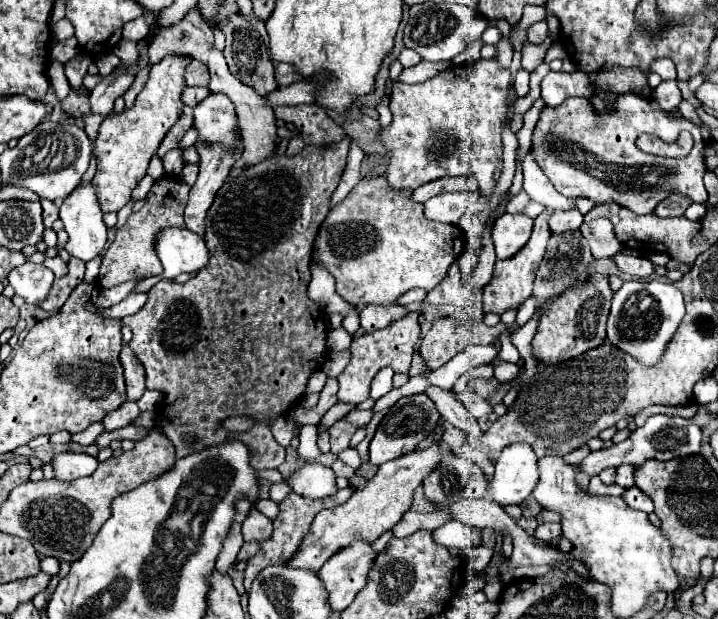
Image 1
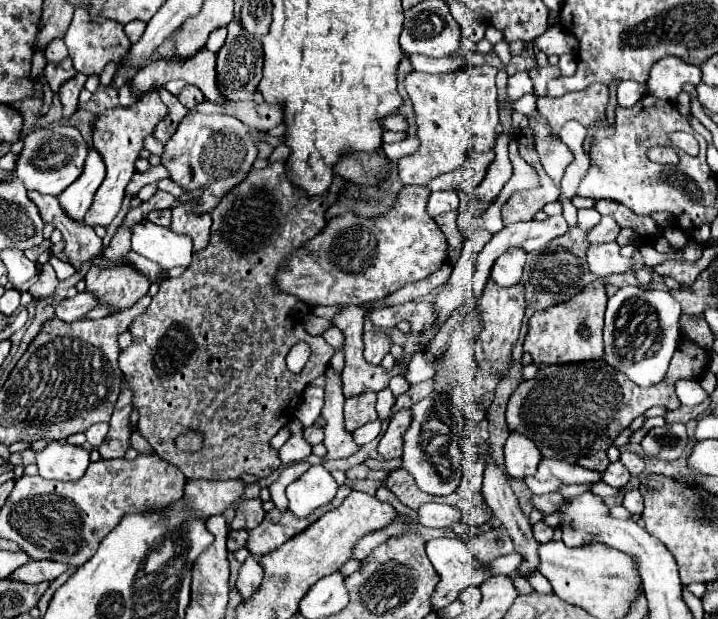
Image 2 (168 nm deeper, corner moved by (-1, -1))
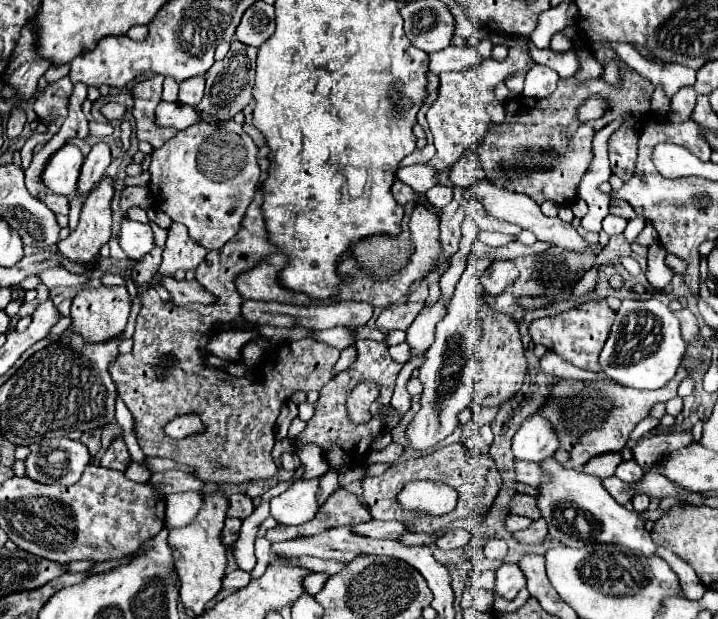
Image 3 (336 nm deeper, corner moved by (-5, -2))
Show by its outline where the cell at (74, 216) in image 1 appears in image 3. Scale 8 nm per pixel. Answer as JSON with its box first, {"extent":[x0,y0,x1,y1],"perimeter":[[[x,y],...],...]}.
{"extent":[77,142,111,196],"perimeter":[[[97,142],[85,158],[85,164],[83,164],[83,170],[79,176],[79,184],[77,184],[77,192],[87,196],[95,188],[95,184],[101,180],[109,162],[111,162],[109,146],[105,142]]]}

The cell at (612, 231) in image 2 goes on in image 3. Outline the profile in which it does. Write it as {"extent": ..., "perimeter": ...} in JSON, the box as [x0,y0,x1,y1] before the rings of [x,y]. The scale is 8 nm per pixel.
{"extent":[603,214,627,236],"perimeter":[[[609,214],[605,220],[603,220],[603,230],[609,234],[609,236],[615,236],[615,234],[621,234],[627,226],[627,218],[621,218],[621,216],[613,216]]]}

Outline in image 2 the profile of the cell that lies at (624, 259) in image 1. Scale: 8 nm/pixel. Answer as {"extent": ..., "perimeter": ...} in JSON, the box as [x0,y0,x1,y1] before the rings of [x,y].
{"extent":[587,243,635,277],"perimeter":[[[605,243],[605,245],[591,245],[587,249],[587,263],[589,269],[597,277],[607,277],[613,273],[629,273],[633,271],[635,259],[633,257],[621,257],[617,243]]]}

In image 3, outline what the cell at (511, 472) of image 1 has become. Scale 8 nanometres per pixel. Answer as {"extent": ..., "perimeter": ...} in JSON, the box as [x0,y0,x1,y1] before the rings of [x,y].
{"extent":[513,414,557,462],"perimeter":[[[539,414],[529,416],[513,436],[513,454],[519,460],[541,462],[557,450],[557,434]]]}

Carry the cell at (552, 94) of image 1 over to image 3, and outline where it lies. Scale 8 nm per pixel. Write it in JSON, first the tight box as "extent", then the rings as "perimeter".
{"extent":[523,64,557,98],"perimeter":[[[533,64],[529,70],[527,70],[527,76],[525,76],[525,90],[523,94],[525,96],[531,96],[531,98],[547,98],[555,86],[557,86],[557,72],[547,68],[547,66],[539,66],[539,64]]]}

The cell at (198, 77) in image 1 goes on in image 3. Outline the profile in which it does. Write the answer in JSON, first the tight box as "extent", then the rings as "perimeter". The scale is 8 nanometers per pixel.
{"extent":[161,78,179,102],"perimeter":[[[165,78],[165,82],[163,82],[163,92],[161,92],[163,100],[165,100],[165,102],[177,102],[177,88],[179,88],[179,84],[177,84],[173,78]]]}

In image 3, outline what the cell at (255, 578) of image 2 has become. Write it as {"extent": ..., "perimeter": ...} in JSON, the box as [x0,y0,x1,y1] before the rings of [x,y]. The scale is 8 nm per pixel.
{"extent":[223,570,249,590],"perimeter":[[[233,570],[233,572],[225,574],[225,578],[223,578],[223,588],[239,590],[239,588],[245,588],[247,584],[249,584],[249,574],[243,570]]]}

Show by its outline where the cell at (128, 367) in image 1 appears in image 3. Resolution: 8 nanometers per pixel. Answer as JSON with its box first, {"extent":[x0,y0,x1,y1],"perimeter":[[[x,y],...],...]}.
{"extent":[101,438,131,472],"perimeter":[[[115,438],[113,444],[109,446],[109,450],[105,452],[105,456],[101,458],[101,466],[109,468],[109,470],[121,470],[121,472],[125,472],[129,464],[131,464],[131,458],[129,458],[125,442],[121,438]]]}

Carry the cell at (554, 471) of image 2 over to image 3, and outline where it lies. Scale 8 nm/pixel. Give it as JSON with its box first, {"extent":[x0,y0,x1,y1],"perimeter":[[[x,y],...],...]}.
{"extent":[515,460,541,486],"perimeter":[[[515,460],[515,478],[517,482],[529,484],[529,486],[539,486],[539,478],[541,478],[541,470],[537,464],[531,462],[519,462]]]}

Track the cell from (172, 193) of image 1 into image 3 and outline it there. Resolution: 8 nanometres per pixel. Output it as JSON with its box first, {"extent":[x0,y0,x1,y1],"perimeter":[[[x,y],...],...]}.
{"extent":[71,286,131,342],"perimeter":[[[101,286],[101,288],[83,288],[71,306],[71,330],[75,334],[81,334],[83,338],[89,338],[89,342],[107,342],[109,338],[119,338],[125,330],[127,318],[129,318],[131,302],[125,286]]]}

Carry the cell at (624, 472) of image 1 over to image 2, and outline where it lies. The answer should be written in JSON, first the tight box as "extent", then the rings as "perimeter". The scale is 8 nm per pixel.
{"extent":[619,451,643,477],"perimeter":[[[621,451],[621,459],[619,459],[627,469],[629,469],[629,473],[631,473],[631,477],[637,477],[637,475],[641,475],[641,471],[643,471],[643,457],[641,455],[637,455],[637,453],[631,453],[631,451]]]}

